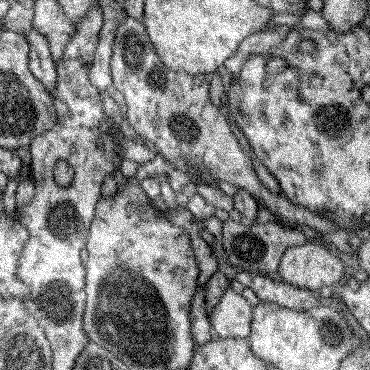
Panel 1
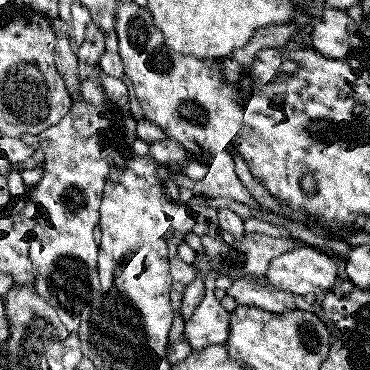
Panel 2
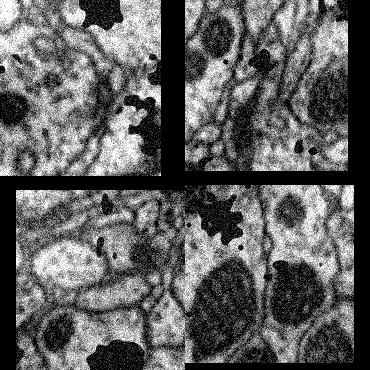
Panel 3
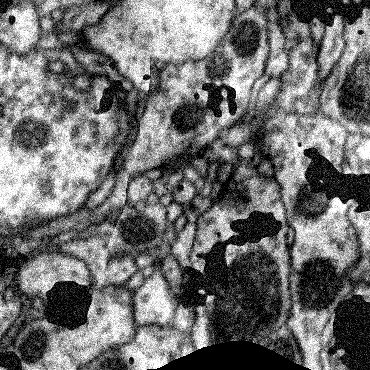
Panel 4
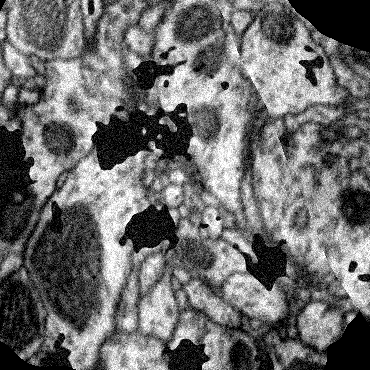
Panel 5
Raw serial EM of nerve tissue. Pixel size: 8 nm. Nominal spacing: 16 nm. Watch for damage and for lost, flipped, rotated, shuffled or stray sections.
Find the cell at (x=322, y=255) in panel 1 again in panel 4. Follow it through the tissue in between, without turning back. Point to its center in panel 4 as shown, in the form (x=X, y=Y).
(x=50, y=275)

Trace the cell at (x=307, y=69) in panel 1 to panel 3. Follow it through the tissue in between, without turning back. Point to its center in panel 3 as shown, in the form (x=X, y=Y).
(x=8, y=98)

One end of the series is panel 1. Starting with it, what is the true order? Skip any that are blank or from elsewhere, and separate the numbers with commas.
1, 4, 5, 2, 3

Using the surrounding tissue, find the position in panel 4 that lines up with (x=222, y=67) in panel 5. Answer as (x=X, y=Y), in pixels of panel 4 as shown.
(x=203, y=66)

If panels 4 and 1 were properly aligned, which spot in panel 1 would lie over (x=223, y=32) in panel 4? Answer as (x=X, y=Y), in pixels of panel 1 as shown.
(x=154, y=40)

